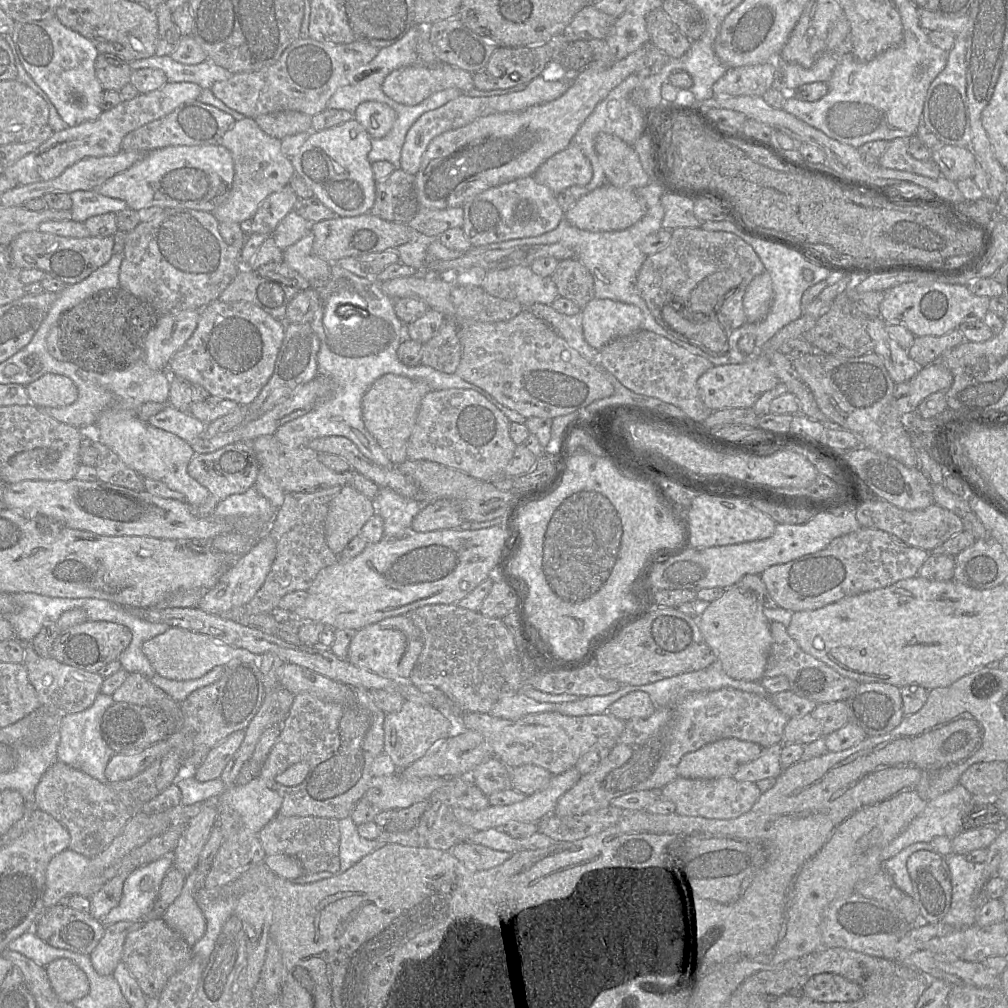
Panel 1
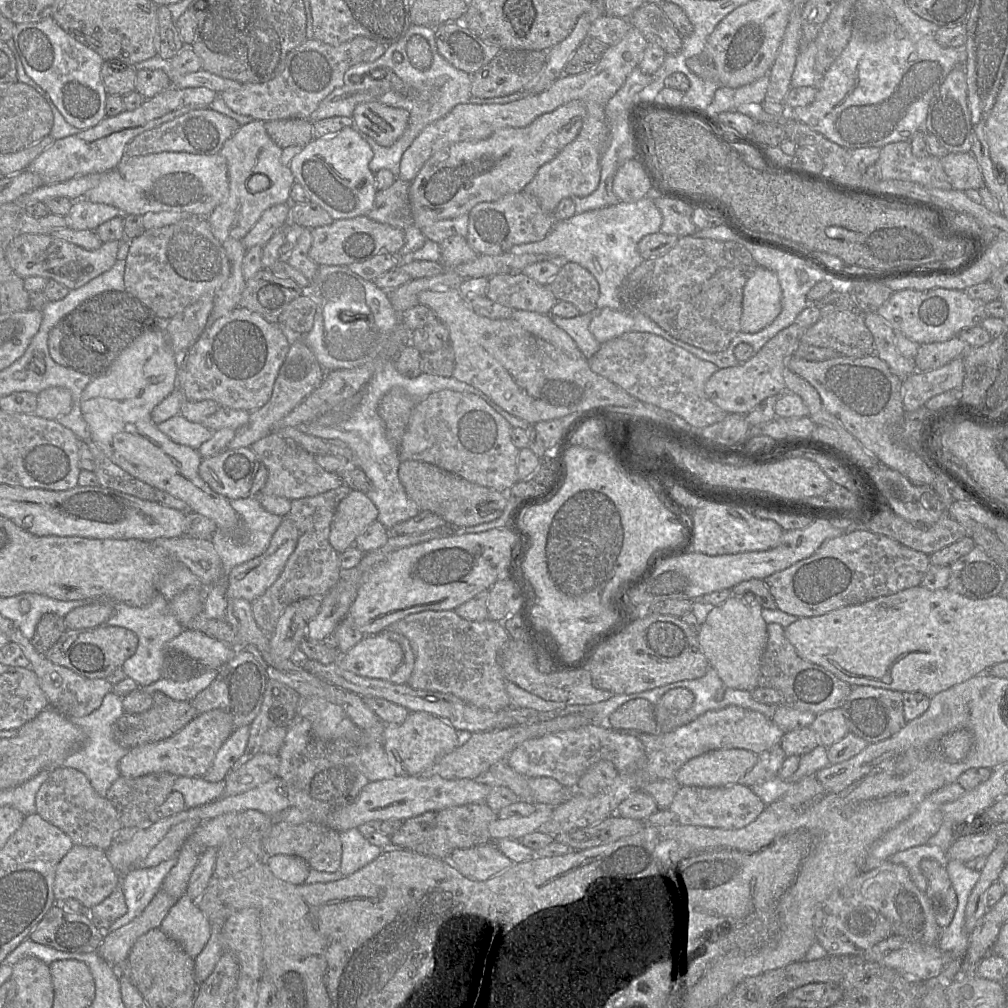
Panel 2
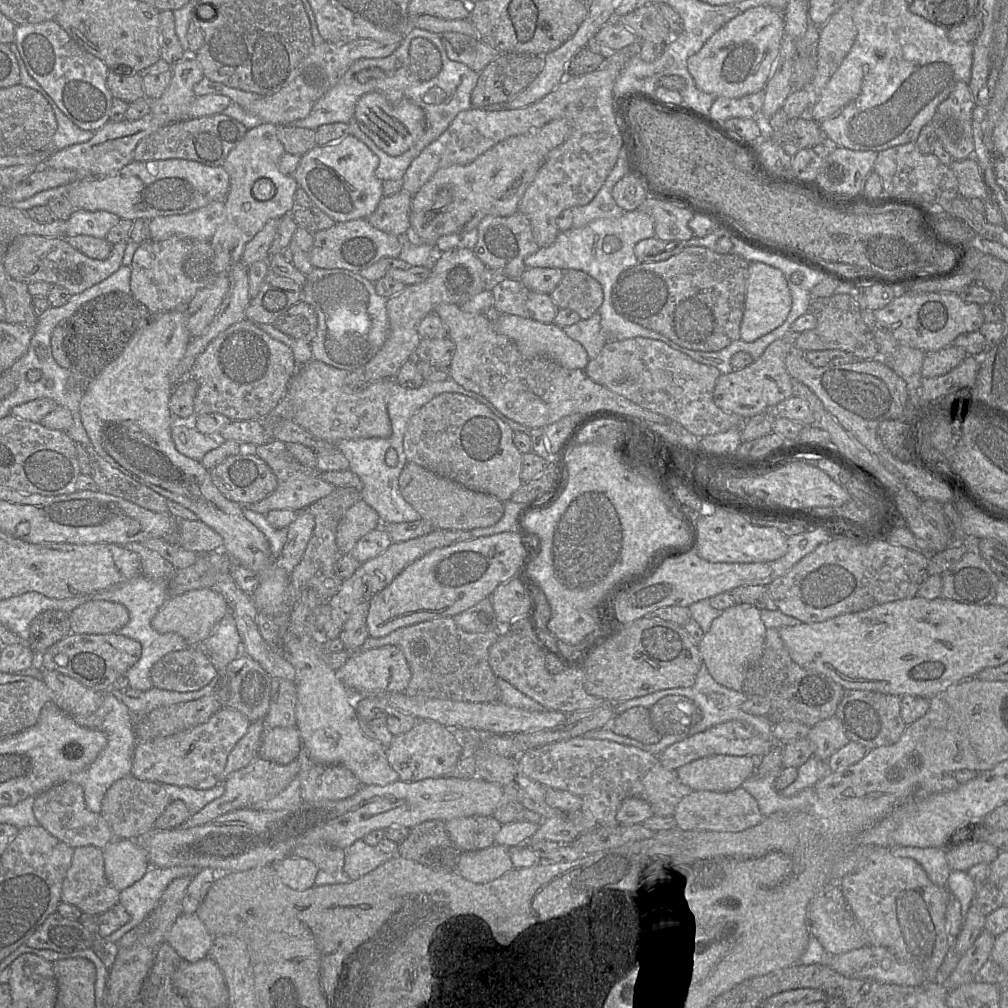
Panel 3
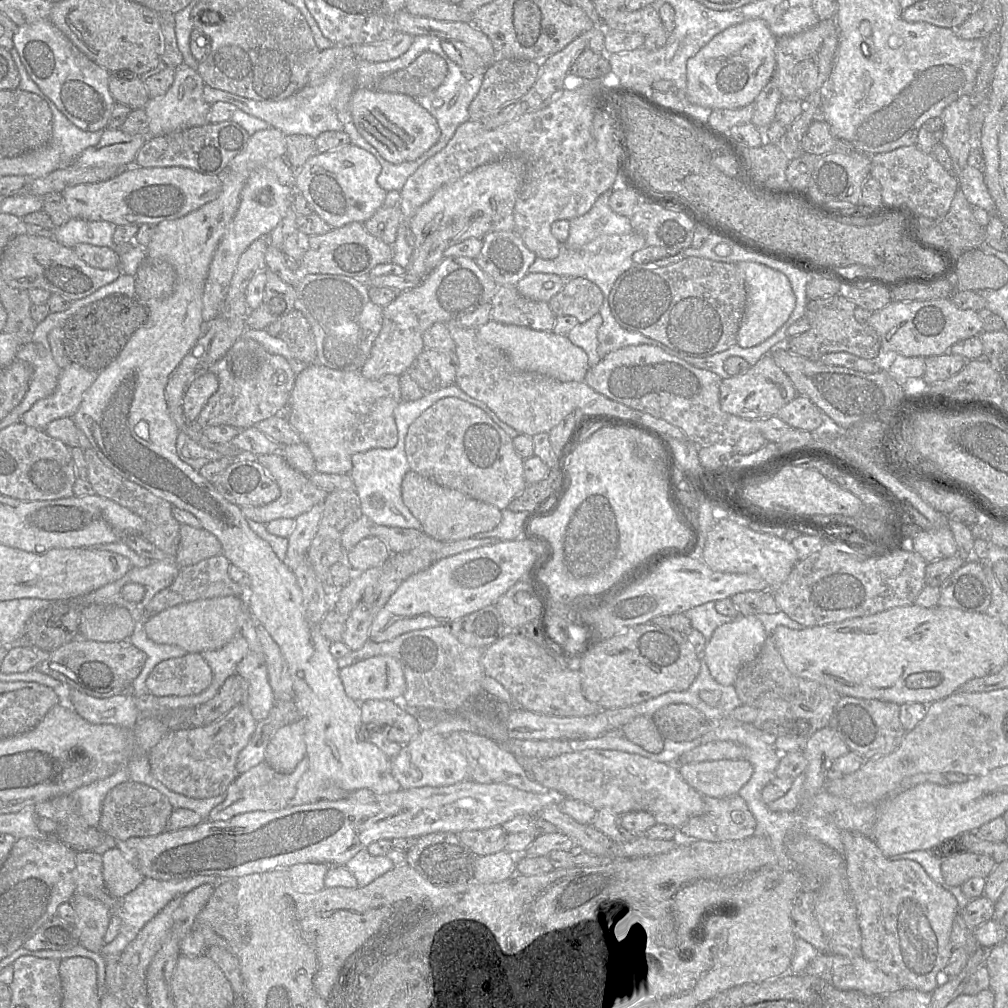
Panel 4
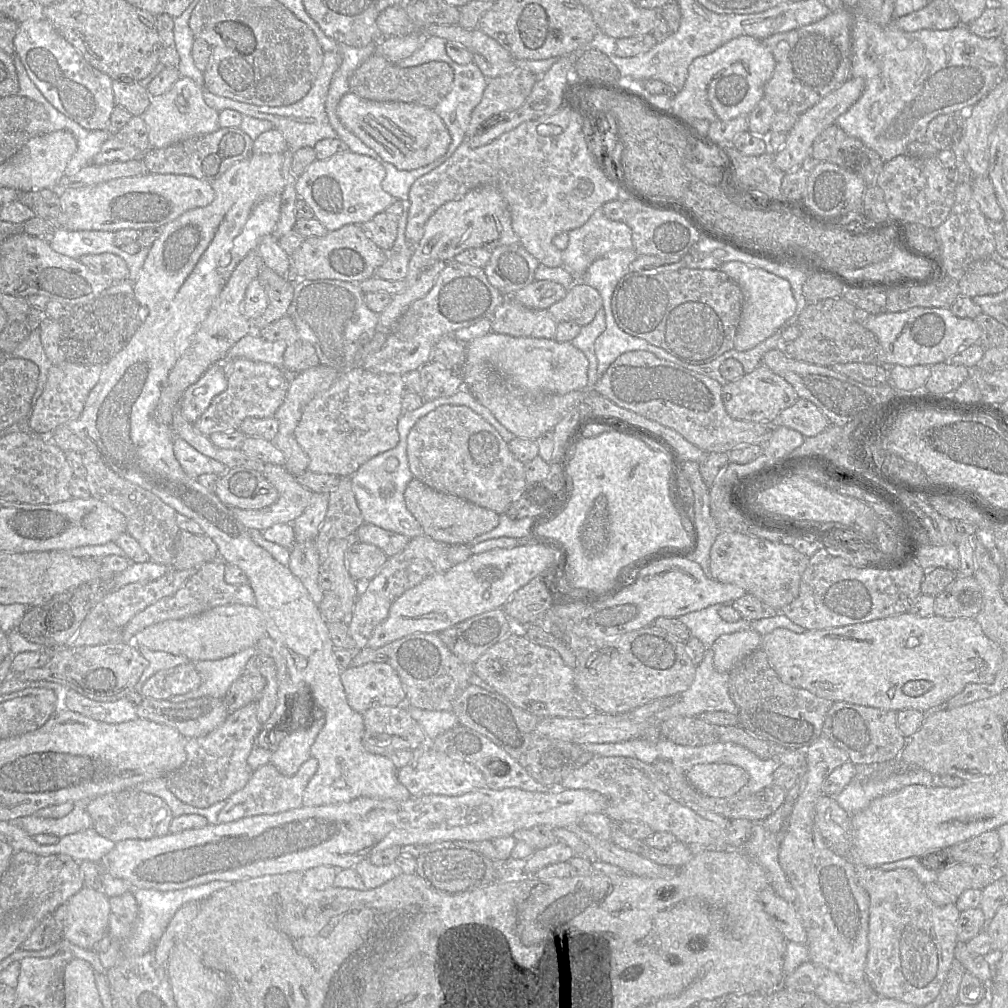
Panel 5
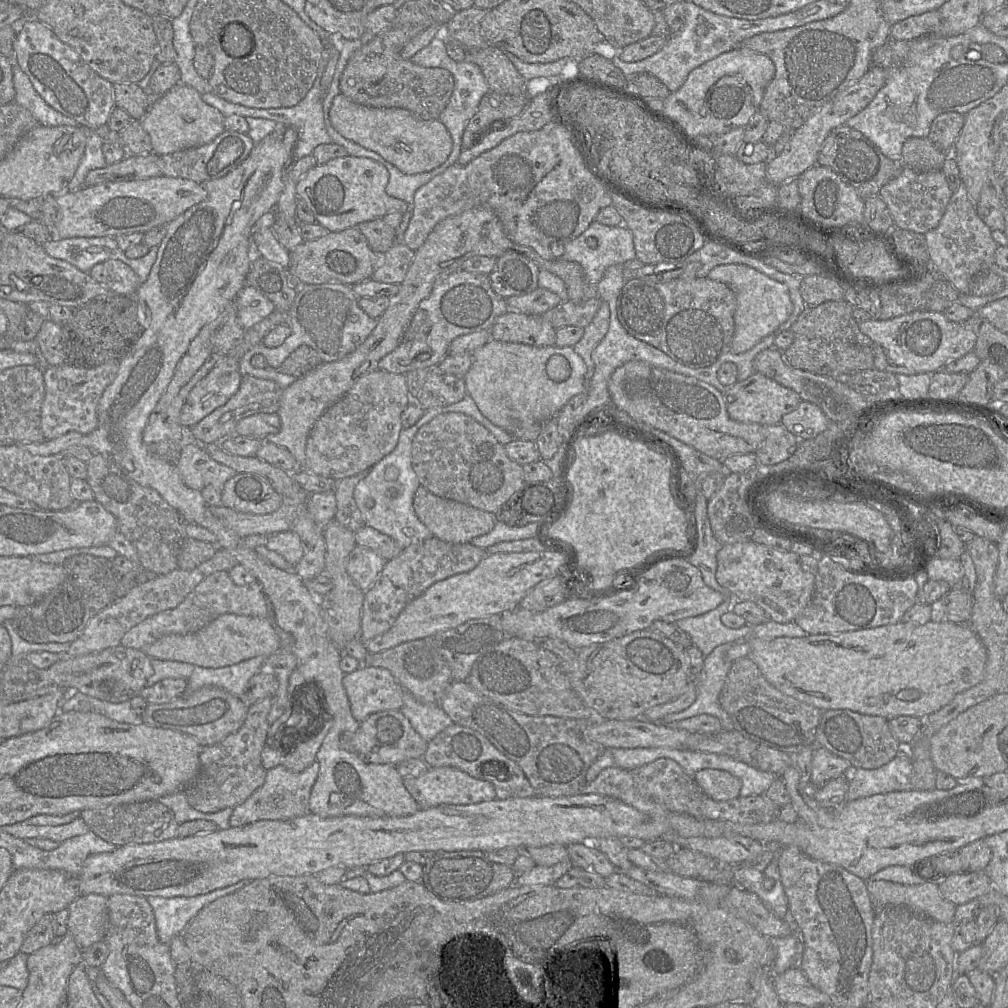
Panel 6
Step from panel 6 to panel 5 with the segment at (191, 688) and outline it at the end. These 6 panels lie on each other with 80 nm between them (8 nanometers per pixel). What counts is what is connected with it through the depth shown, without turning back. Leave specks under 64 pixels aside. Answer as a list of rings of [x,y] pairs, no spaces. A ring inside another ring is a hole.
[[[249,647],[219,660],[195,662],[195,668],[202,679],[200,686],[188,693],[173,696],[169,700],[179,703],[205,696],[222,699],[232,683],[246,673],[246,665],[256,652],[255,647]]]

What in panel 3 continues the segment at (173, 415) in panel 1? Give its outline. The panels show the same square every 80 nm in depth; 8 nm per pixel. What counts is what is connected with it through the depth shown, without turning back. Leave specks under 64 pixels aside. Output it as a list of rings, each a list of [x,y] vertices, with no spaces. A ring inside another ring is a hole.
[[[175,420],[172,426],[172,439],[178,452],[197,461],[201,461],[206,453],[217,448],[225,440],[220,435],[203,434],[178,420]]]

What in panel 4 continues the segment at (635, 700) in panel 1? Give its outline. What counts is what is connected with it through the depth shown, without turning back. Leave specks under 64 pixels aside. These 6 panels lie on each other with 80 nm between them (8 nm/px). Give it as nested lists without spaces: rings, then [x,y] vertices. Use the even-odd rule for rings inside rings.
[[[637,716],[623,725],[619,732],[625,738],[648,752],[659,753],[663,750],[664,739],[651,717]]]

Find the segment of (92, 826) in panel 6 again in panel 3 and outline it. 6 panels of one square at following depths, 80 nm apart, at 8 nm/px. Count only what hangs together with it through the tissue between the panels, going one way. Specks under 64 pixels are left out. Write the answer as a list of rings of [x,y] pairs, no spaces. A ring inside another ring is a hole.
[[[130,775],[119,779],[107,790],[100,814],[108,823],[114,838],[135,839],[154,829],[155,821],[170,802],[171,799],[162,784],[142,781]]]

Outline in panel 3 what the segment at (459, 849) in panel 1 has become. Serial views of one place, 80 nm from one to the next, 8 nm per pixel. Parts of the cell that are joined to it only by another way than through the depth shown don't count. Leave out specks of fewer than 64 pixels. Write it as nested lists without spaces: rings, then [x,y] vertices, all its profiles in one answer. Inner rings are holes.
[[[495,843],[475,851],[461,851],[456,870],[465,879],[484,884],[494,881],[514,869],[509,848]]]

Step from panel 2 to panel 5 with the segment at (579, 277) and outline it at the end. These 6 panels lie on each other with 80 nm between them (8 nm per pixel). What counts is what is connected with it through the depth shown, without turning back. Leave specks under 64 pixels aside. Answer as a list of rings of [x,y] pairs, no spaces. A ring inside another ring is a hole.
[[[576,281],[563,299],[547,310],[556,322],[575,322],[580,326],[589,324],[603,306],[600,293],[593,287]]]

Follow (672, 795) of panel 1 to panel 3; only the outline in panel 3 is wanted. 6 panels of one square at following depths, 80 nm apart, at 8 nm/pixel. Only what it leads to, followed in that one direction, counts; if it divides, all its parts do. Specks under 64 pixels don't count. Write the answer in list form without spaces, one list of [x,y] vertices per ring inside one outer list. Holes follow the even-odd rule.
[[[743,788],[729,792],[692,791],[676,807],[675,827],[682,831],[742,832],[758,825],[763,815],[756,800]]]

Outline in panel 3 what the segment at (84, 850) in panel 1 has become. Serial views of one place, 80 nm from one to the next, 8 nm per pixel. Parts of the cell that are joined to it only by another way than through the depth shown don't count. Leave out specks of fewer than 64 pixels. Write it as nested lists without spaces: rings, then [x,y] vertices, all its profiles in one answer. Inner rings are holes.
[[[71,780],[56,784],[38,794],[33,812],[43,828],[72,848],[94,846],[103,849],[114,839],[112,830],[102,815],[87,808],[82,787]]]

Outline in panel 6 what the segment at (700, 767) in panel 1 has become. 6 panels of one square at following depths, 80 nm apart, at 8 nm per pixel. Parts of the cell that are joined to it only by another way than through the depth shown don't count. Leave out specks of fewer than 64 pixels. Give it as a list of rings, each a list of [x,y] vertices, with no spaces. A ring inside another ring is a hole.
[[[702,769],[693,778],[700,789],[716,801],[732,800],[740,796],[741,780],[727,771]]]

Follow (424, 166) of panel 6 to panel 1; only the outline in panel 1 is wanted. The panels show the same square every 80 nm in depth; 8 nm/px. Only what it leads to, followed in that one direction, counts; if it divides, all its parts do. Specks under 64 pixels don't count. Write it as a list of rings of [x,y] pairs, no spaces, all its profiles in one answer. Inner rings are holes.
[[[367,101],[356,108],[354,119],[366,129],[371,138],[379,139],[392,129],[396,112],[385,103]]]

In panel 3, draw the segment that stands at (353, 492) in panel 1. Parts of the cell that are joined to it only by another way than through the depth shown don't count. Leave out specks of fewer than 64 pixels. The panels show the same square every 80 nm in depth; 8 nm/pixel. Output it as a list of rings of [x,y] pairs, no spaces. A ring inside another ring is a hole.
[[[359,499],[341,519],[336,532],[336,544],[342,554],[350,553],[357,541],[380,526],[377,512],[365,501]]]

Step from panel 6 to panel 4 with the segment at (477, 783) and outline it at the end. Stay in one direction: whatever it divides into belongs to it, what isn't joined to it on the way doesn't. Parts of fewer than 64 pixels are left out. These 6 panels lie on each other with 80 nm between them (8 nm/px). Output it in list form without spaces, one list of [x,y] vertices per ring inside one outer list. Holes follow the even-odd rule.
[[[423,726],[419,734],[402,746],[400,752],[390,759],[391,772],[403,789],[424,786],[442,787],[469,780],[467,759],[453,750],[446,742],[445,736]]]

